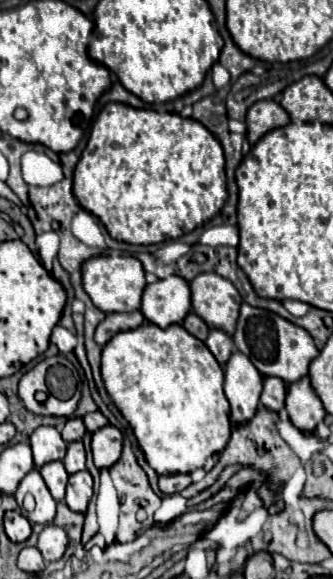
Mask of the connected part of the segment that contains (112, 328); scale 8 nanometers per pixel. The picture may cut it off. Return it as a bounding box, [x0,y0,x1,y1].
[95,310,145,346]

